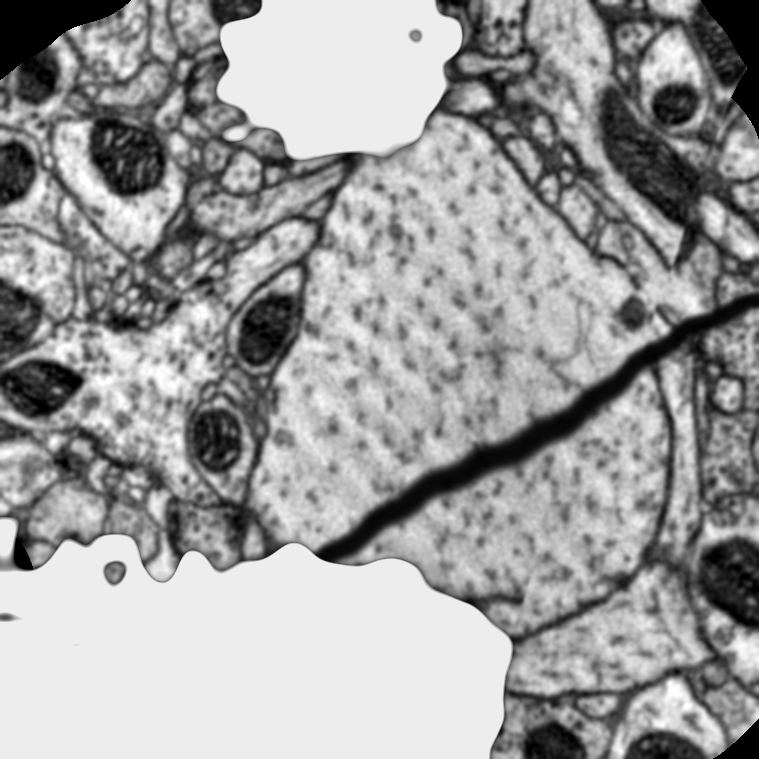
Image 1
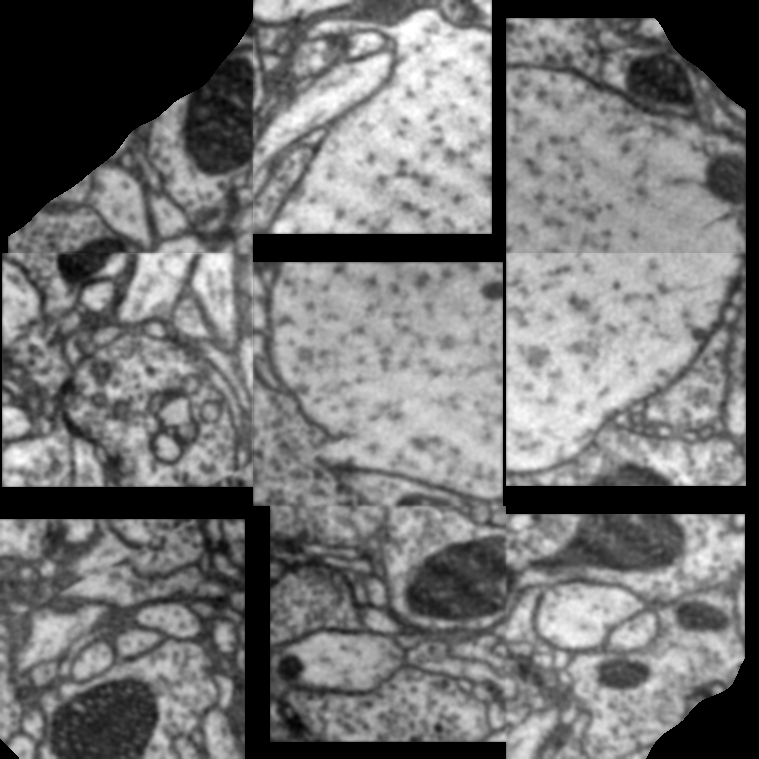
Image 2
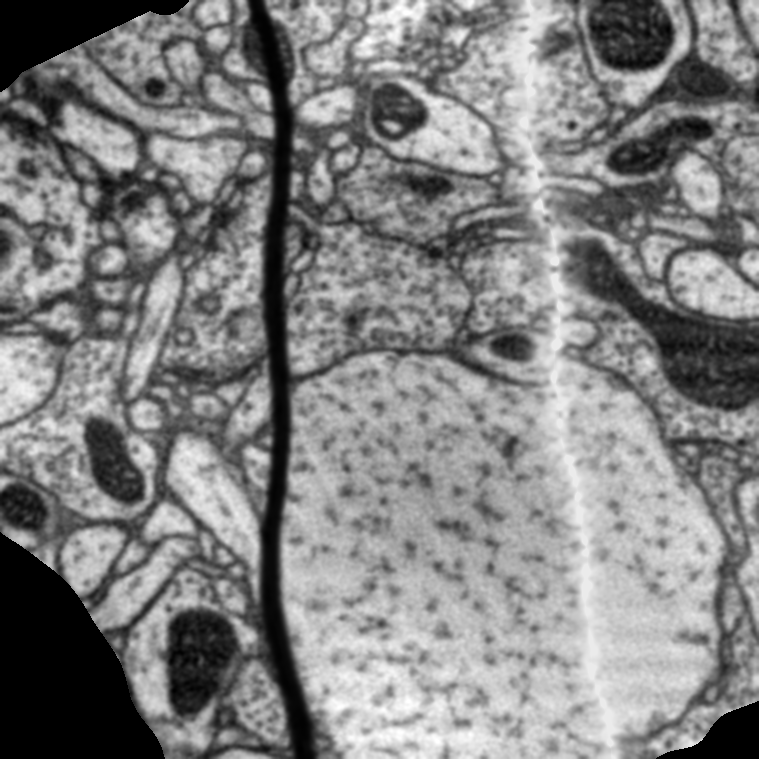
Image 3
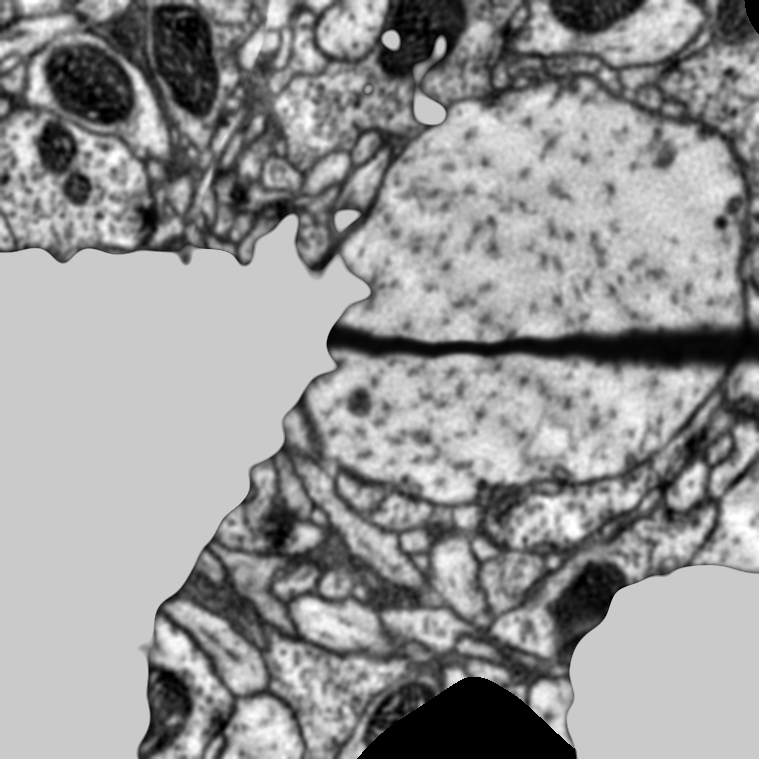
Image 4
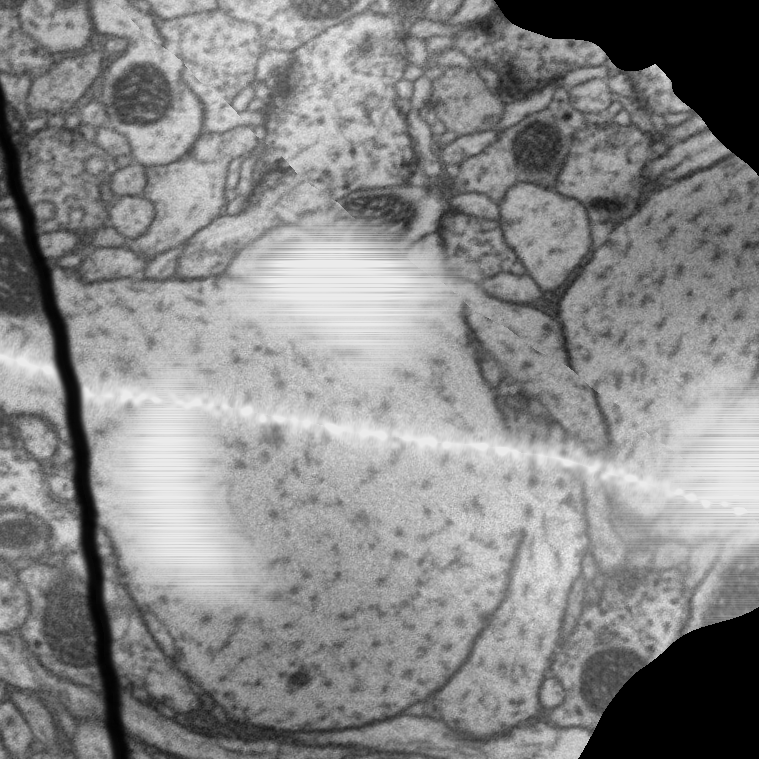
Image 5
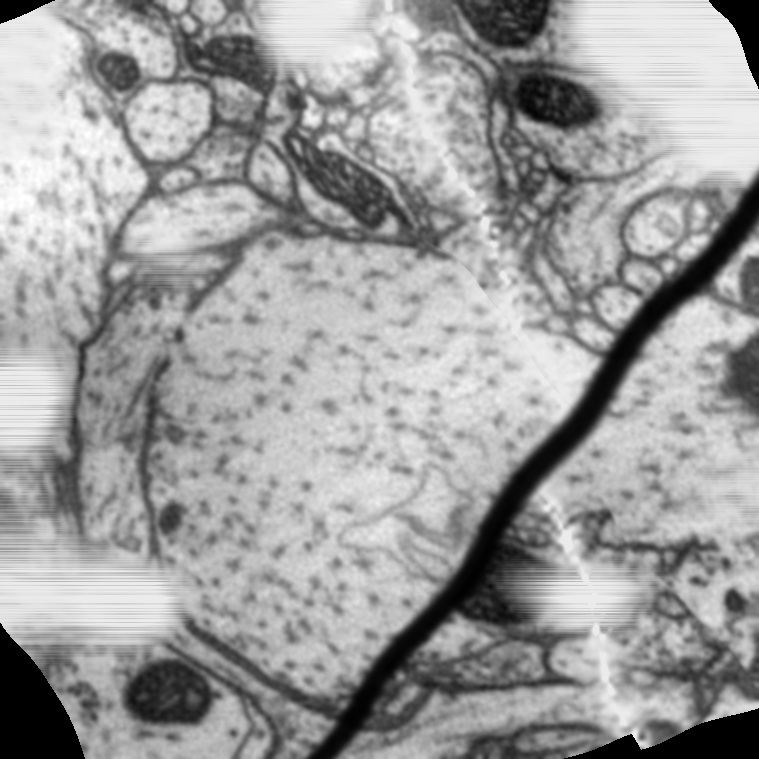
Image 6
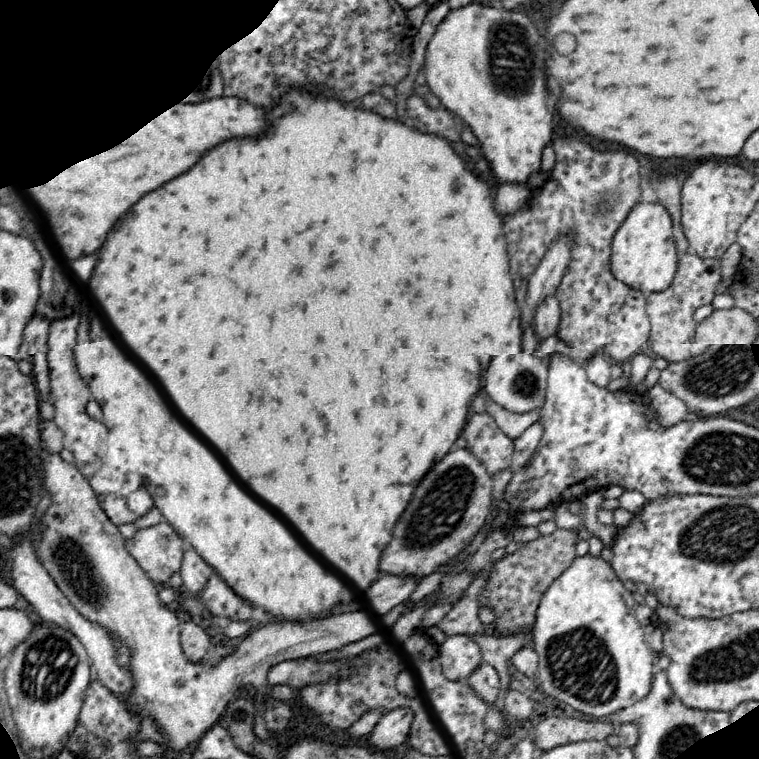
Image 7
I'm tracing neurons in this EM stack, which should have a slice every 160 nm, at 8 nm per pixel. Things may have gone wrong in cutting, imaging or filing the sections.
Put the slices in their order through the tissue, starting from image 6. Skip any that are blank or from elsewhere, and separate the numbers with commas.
6, 5, 1, 7, 4, 3, 2

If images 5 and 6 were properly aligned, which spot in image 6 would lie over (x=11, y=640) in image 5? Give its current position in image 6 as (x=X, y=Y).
(x=567, y=693)

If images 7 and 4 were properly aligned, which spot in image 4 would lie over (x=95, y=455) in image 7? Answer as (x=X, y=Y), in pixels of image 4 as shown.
(x=548, y=522)

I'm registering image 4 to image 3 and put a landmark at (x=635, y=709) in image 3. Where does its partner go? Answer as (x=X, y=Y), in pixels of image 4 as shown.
(x=743, y=202)

